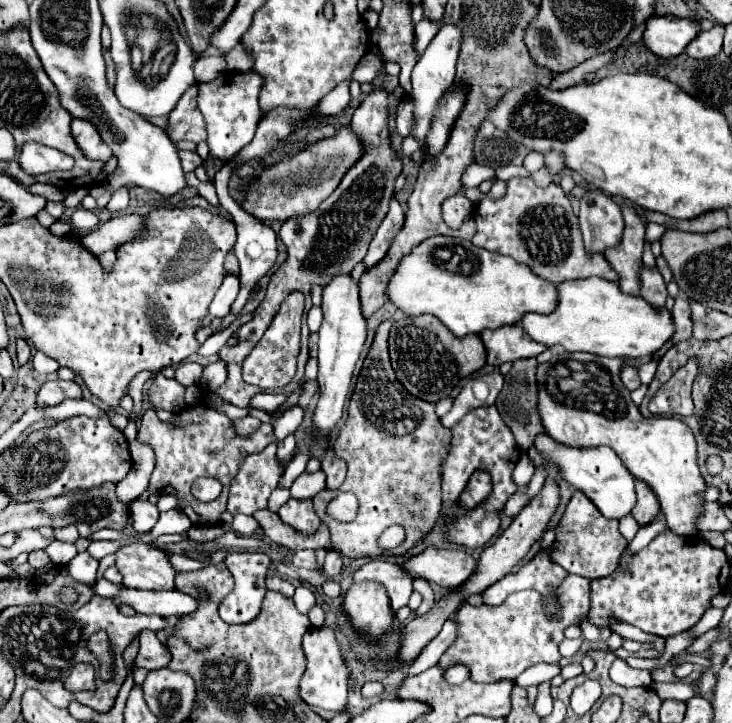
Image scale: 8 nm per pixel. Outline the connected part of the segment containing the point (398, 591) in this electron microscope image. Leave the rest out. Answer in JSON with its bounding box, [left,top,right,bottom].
[354,559,412,615]

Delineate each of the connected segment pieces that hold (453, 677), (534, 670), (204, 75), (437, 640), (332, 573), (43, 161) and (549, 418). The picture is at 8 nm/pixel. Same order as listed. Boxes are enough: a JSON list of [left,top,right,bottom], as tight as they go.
[[444,665,470,685],[516,664,561,687],[194,55,226,83],[408,621,456,675],[322,549,342,577],[18,141,74,175],[538,353,706,537]]

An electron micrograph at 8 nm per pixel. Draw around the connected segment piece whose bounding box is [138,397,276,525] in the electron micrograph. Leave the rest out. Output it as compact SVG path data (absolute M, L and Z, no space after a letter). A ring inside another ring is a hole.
M204 397L198 403L184 407L180 413L174 413L168 423L160 421L156 417L156 413L152 409L148 409L142 415L138 439L144 443L150 443L156 453L156 469L150 479L150 489L140 499L148 499L150 493L176 495L180 501L180 509L190 517L190 521L194 525L220 525L222 523L220 513L226 511L228 483L232 481L232 475L236 475L236 467L238 467L240 459L246 453L262 451L264 447L268 447L270 443L276 441L274 429L270 423L262 423L254 431L254 435L240 439L240 435L234 431L234 423L230 423L226 413L212 407L208 403L208 399ZM198 477L214 477L222 483L222 493L218 495L218 499L214 499L210 503L202 503L190 493L190 487L192 487L194 479L198 479Z

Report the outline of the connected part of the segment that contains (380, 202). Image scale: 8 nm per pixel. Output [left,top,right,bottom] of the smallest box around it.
[214,89,402,407]

